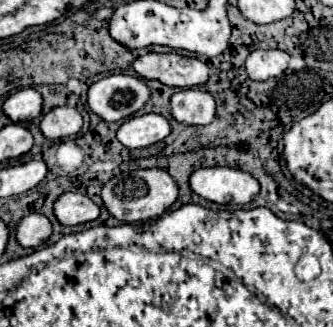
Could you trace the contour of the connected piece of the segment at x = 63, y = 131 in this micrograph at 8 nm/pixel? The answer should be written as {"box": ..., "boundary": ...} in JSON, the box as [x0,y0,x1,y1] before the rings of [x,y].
{"box":[41,106,83,140],"boundary":[[[59,106],[47,112],[41,120],[41,132],[49,140],[67,140],[79,134],[83,126],[81,114],[71,106]]]}

